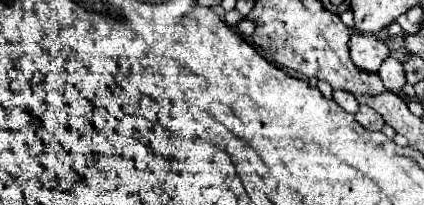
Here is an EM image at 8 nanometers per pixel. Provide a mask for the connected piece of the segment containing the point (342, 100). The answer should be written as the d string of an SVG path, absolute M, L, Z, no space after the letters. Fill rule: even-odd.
M334 91L334 101L346 111L346 113L356 113L358 111L358 103L356 99L348 93L348 91Z

